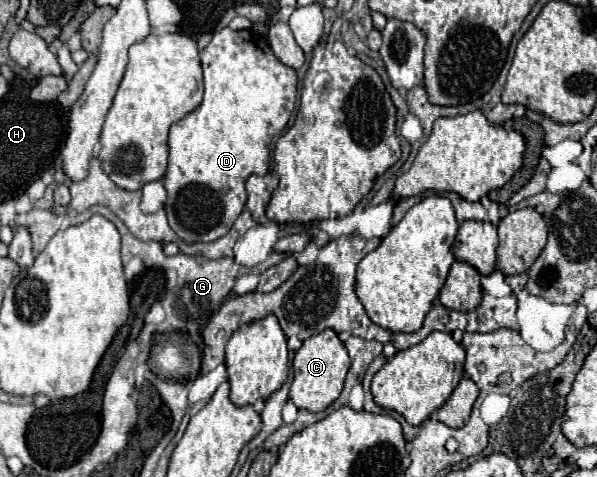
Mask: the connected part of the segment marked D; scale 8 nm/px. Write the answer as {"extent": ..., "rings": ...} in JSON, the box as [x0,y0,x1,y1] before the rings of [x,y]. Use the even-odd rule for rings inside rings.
{"extent":[164,29,298,243],"rings":[[[222,29],[218,33],[214,33],[212,41],[206,45],[204,51],[200,51],[200,61],[202,61],[202,71],[204,71],[204,101],[192,111],[188,113],[184,119],[180,119],[178,123],[174,123],[170,127],[170,135],[168,135],[168,147],[170,147],[170,155],[168,155],[168,169],[166,169],[166,175],[164,175],[164,187],[166,187],[166,193],[168,193],[168,199],[166,199],[166,215],[168,215],[168,223],[172,227],[172,231],[186,243],[212,243],[216,239],[220,239],[222,235],[226,235],[230,231],[230,227],[234,225],[234,221],[238,219],[238,215],[242,213],[244,205],[246,205],[246,189],[244,189],[244,183],[250,175],[266,175],[268,173],[268,165],[270,165],[270,143],[274,139],[274,135],[280,135],[284,131],[294,111],[294,105],[296,105],[296,95],[298,95],[298,79],[296,79],[296,71],[282,65],[274,53],[270,51],[266,39],[262,35],[254,35],[252,31],[232,31],[232,29]]]}

